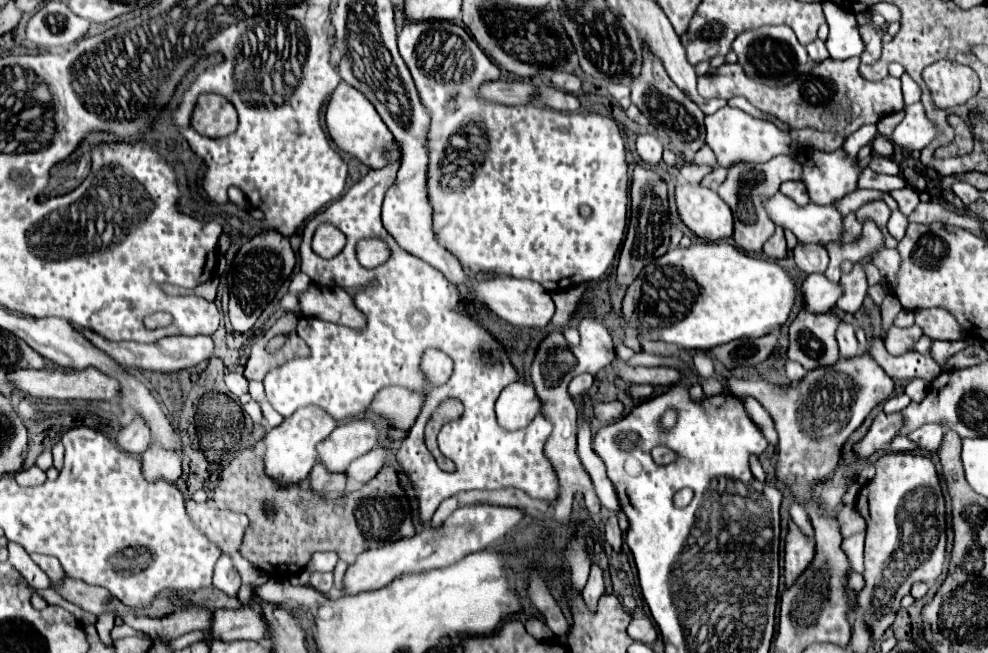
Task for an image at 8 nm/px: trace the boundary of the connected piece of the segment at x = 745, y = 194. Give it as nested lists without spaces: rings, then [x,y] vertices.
[[[778,155],[760,164],[734,164],[728,170],[728,178],[718,188],[718,196],[730,206],[734,214],[734,242],[744,252],[760,252],[764,242],[774,232],[774,222],[768,218],[768,214],[762,208],[762,196],[772,196],[784,180],[801,180],[802,167],[796,164],[796,160],[787,155]]]

